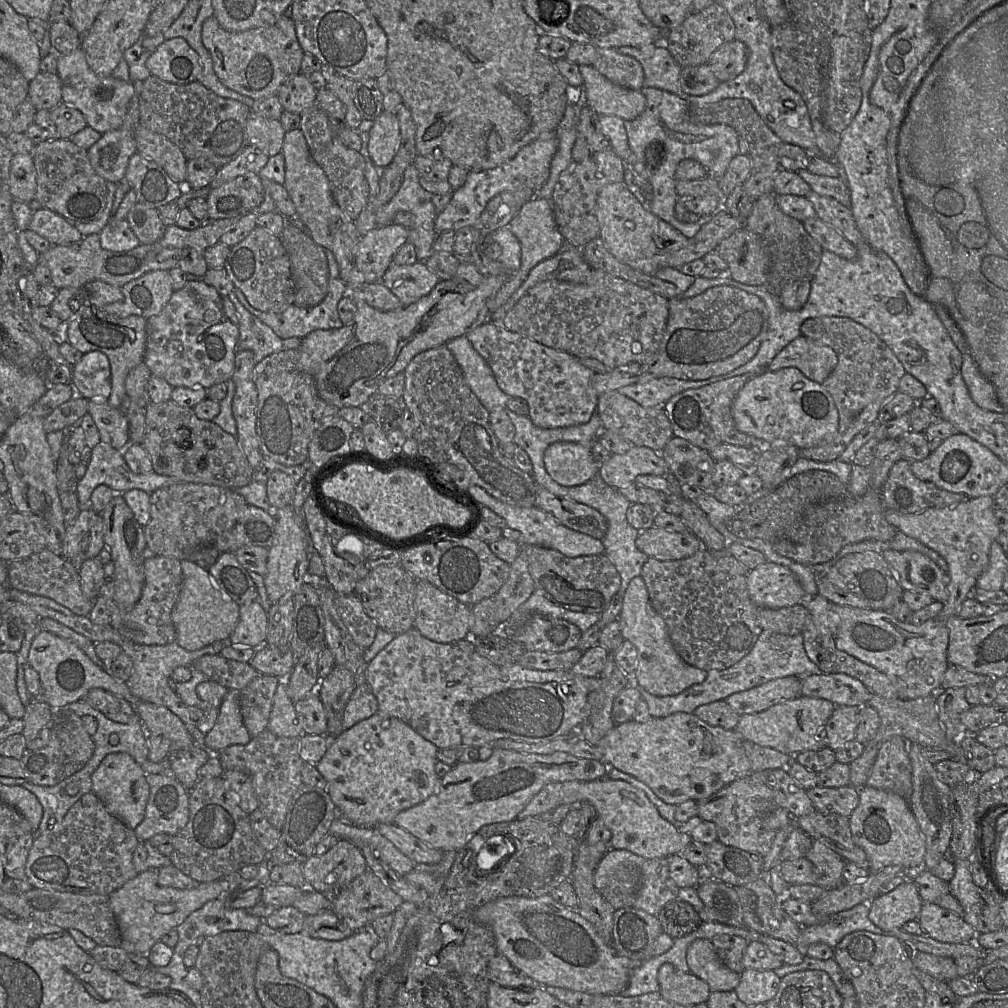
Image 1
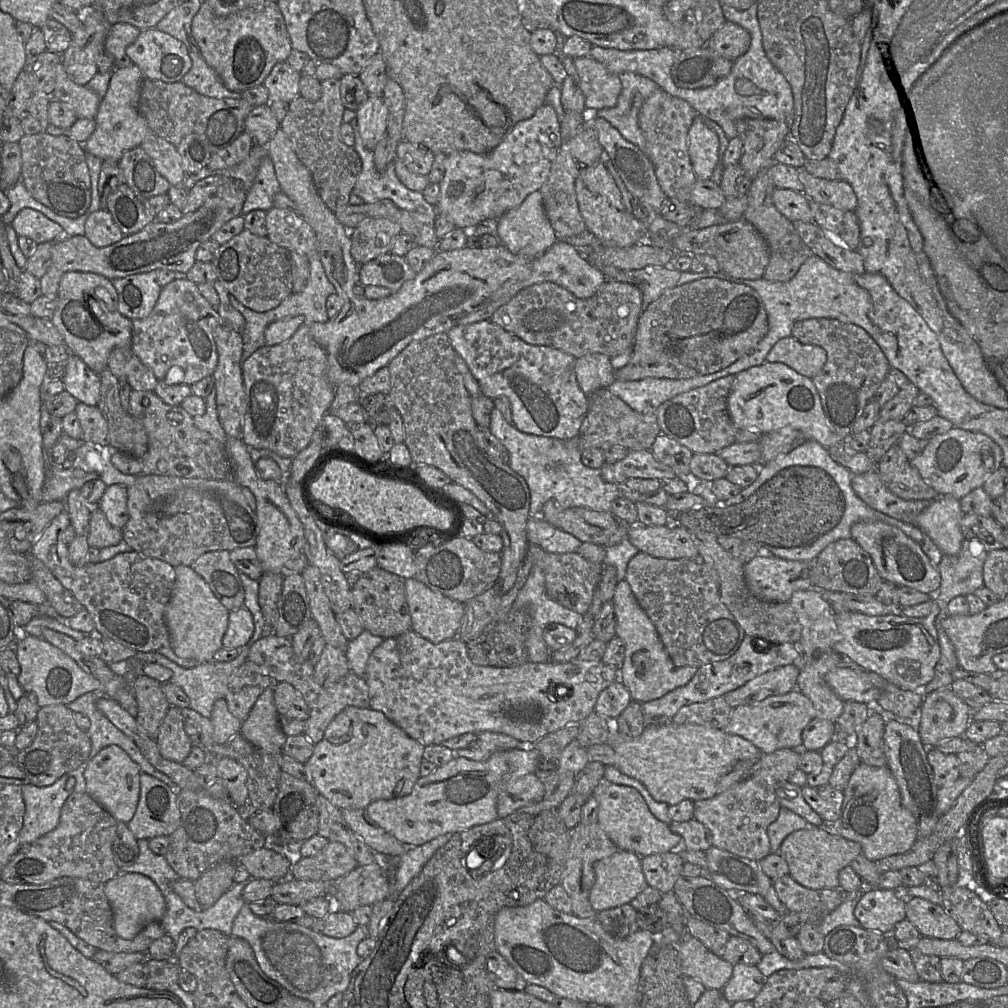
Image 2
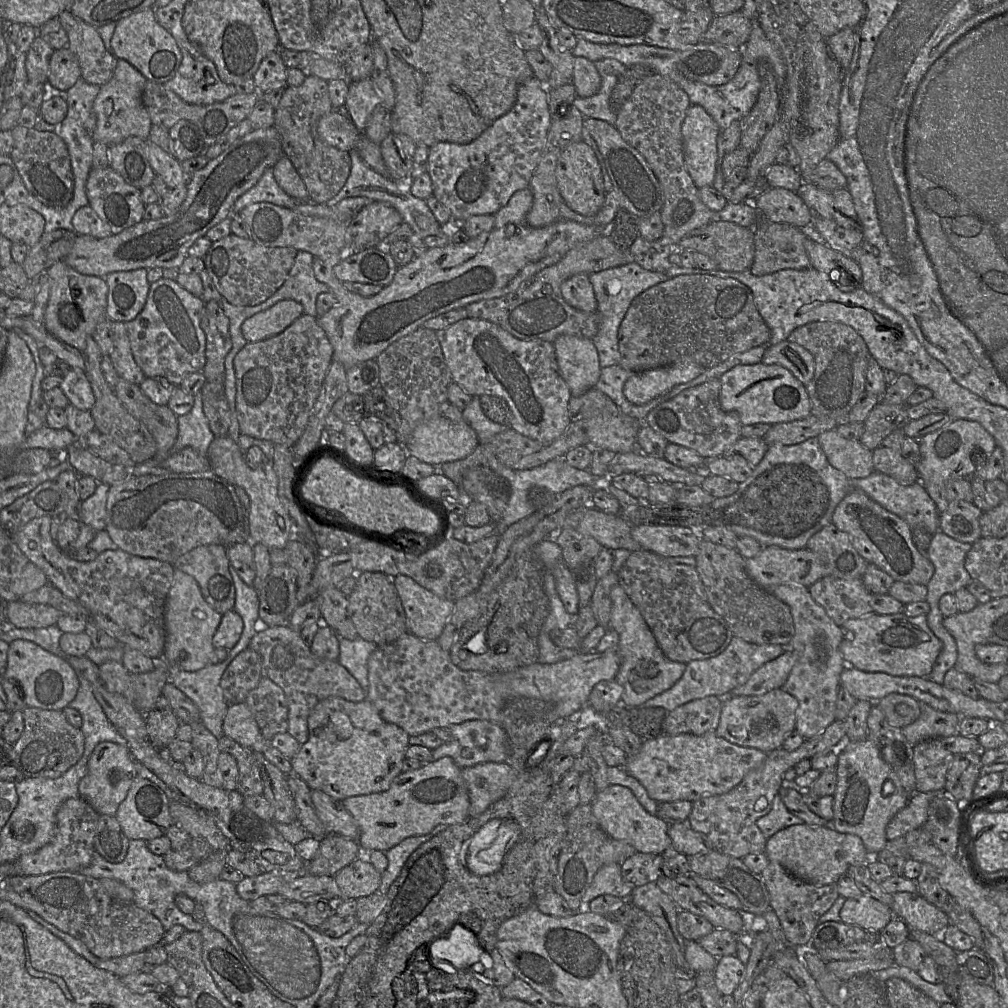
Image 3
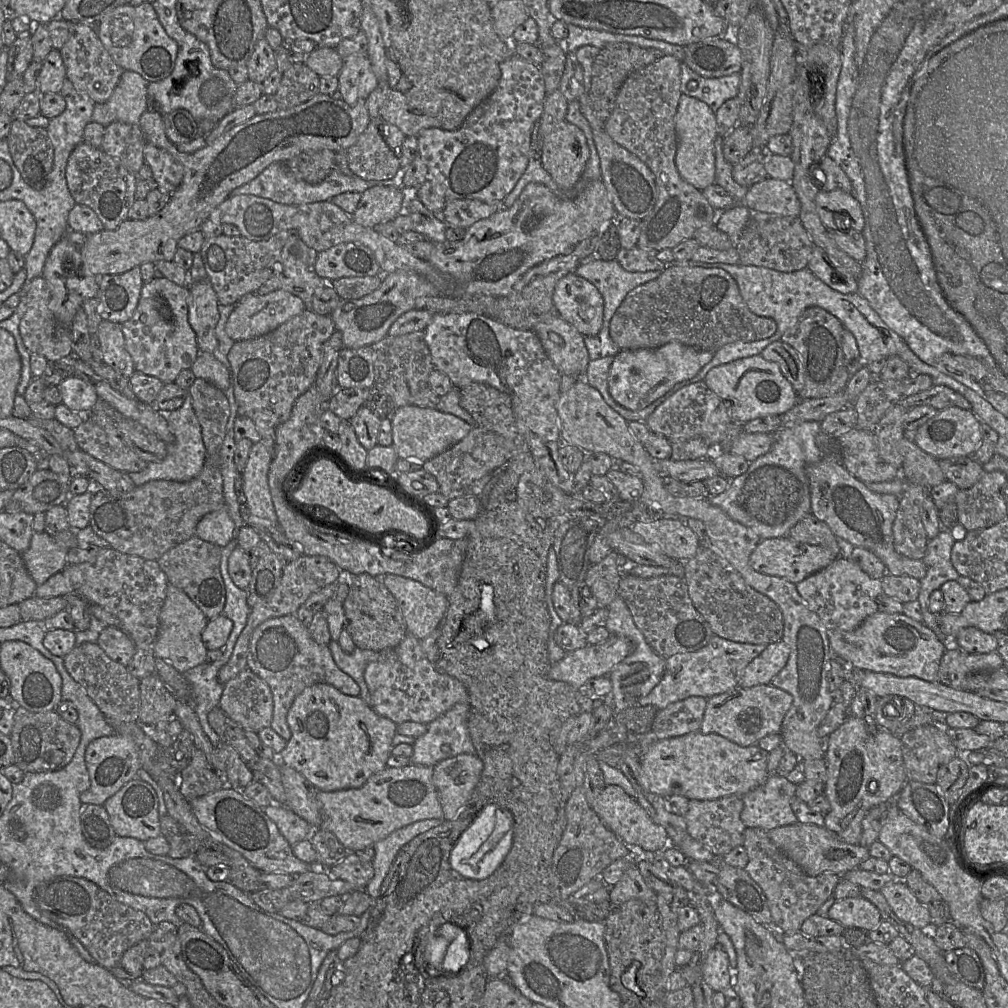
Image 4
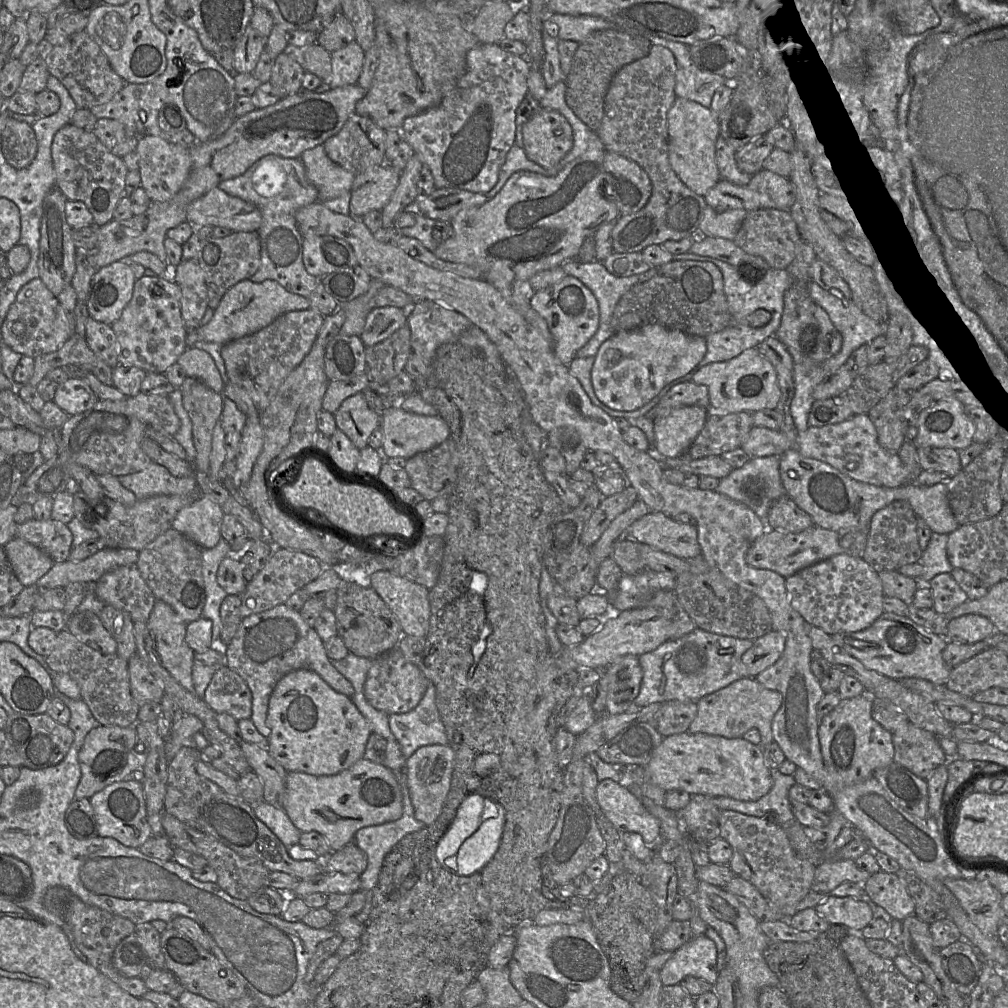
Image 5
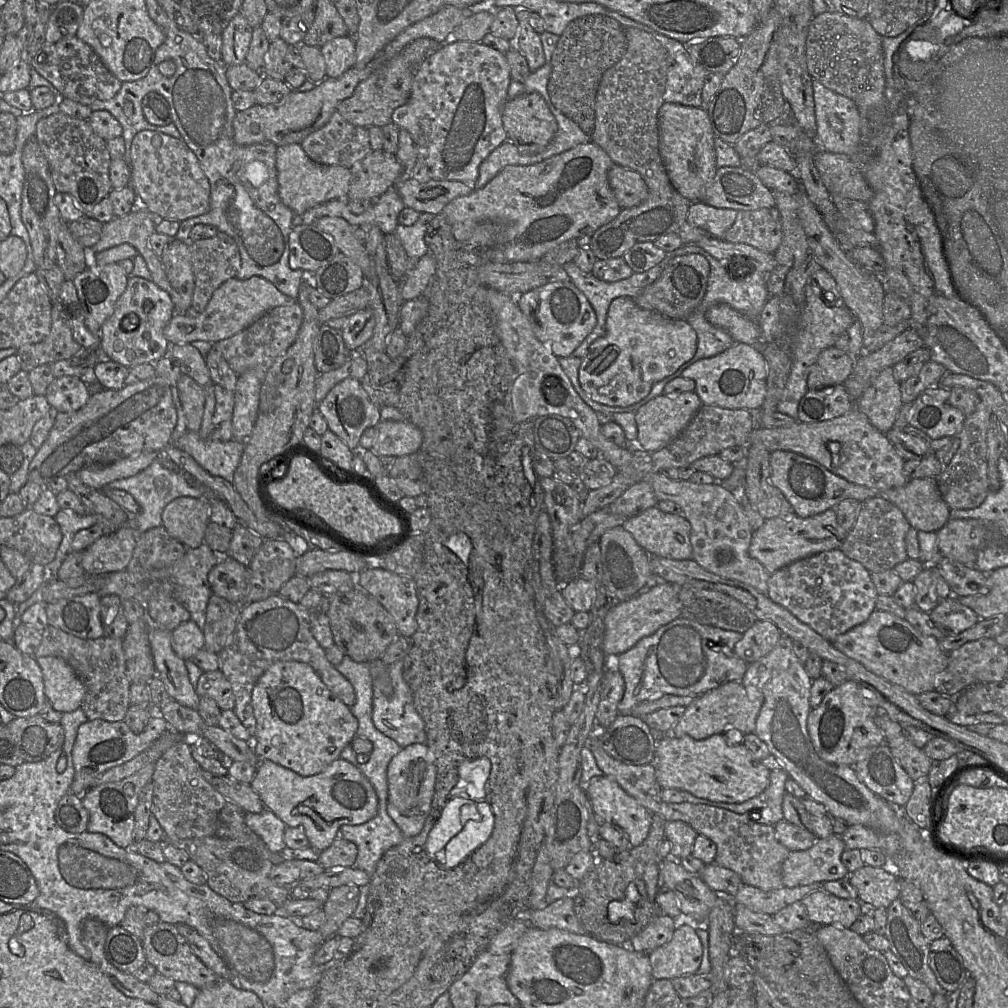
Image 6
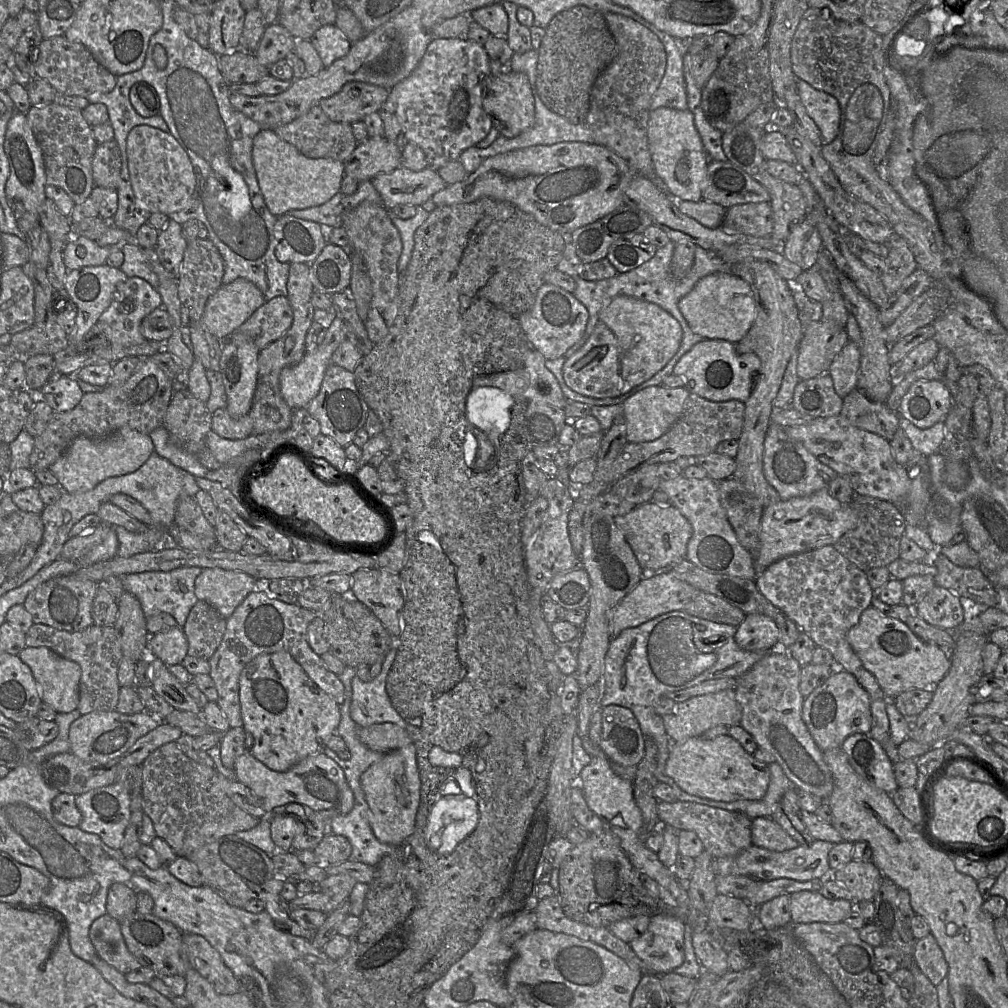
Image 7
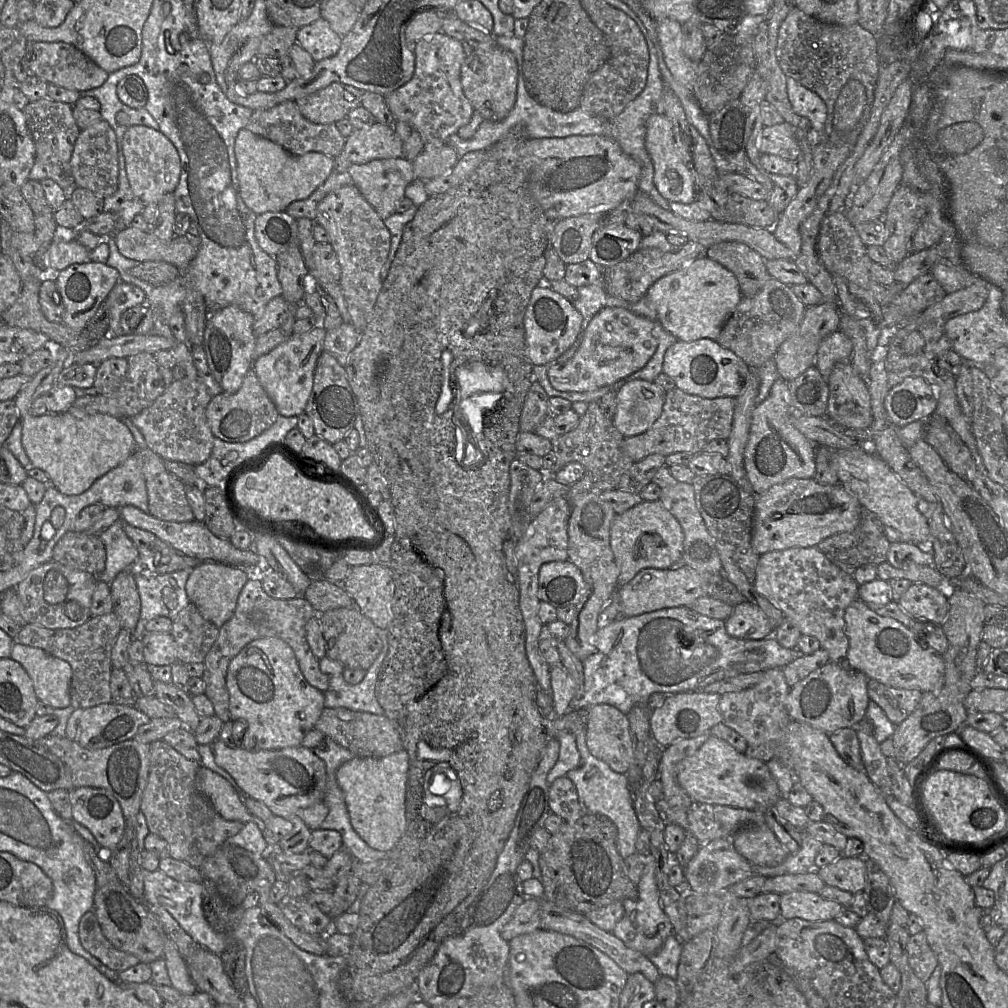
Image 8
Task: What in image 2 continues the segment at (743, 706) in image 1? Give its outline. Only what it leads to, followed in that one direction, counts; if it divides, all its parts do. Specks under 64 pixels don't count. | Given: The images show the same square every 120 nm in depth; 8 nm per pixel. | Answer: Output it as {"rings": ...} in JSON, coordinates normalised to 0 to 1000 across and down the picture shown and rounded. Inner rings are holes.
{"rings":[[[788,659],[769,663],[717,689],[725,702],[750,698],[762,691],[790,684],[793,664]]]}

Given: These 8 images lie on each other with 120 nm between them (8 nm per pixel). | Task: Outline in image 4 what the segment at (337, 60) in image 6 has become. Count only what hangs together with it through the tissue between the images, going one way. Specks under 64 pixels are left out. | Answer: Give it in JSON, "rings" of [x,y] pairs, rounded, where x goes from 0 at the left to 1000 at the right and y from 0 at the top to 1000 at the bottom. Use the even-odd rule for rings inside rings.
{"rings":[[[348,55],[342,58],[334,77],[334,93],[346,104],[357,98],[363,99],[375,84],[375,78],[369,70],[364,55]]]}

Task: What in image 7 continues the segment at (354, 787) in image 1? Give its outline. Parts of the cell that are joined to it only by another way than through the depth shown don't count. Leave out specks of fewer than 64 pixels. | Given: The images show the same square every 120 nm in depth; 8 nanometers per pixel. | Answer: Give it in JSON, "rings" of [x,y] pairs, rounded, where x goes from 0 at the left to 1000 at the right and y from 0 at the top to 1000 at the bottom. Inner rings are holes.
{"rings":[[[283,646],[258,649],[243,661],[237,672],[237,692],[242,725],[251,732],[248,748],[277,766],[283,766],[306,750],[319,746],[321,734],[333,728],[338,715],[337,699],[317,684]]]}

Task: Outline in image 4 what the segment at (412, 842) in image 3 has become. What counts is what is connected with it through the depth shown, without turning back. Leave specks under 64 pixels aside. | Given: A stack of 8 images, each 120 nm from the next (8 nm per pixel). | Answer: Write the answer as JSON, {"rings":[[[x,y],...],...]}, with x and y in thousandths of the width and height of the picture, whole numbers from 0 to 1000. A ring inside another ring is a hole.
{"rings":[[[436,813],[417,813],[393,823],[383,831],[373,835],[369,839],[371,842],[371,850],[368,855],[371,868],[361,884],[368,891],[373,892],[376,889],[379,875],[395,844],[411,830],[431,821],[436,818],[438,814],[438,813]]]}

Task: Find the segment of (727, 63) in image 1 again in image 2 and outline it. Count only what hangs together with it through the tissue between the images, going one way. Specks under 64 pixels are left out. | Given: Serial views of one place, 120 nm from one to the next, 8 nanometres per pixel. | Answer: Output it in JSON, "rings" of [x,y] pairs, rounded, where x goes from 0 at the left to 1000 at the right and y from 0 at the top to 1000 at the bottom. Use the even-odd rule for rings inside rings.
{"rings":[[[720,21],[703,39],[701,45],[714,56],[725,61],[741,52],[744,47],[744,33],[732,24]]]}

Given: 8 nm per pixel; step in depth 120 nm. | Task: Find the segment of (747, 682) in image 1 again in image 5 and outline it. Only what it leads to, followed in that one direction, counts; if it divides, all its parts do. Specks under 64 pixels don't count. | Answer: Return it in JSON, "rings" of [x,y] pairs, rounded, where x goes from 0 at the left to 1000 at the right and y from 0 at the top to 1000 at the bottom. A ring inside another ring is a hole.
{"rings":[[[691,622],[674,634],[663,635],[652,644],[633,651],[638,673],[629,701],[663,695],[692,695],[741,672],[736,651],[747,638],[748,635],[709,629]]]}

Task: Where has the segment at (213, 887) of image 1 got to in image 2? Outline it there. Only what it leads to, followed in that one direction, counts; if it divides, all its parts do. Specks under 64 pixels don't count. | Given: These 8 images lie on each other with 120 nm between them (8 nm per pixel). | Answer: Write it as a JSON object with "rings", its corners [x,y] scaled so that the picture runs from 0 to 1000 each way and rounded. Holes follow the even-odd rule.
{"rings":[[[119,865],[102,877],[103,887],[112,905],[112,920],[123,932],[132,932],[146,917],[160,914],[165,905],[165,895],[156,878],[138,866]]]}

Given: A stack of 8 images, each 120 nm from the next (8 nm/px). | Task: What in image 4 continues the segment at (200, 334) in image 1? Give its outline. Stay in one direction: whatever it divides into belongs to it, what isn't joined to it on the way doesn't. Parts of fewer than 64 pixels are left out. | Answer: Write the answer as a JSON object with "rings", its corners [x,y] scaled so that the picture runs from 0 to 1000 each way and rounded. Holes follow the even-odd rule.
{"rings":[[[156,273],[144,280],[131,314],[120,321],[124,343],[135,368],[173,380],[181,367],[188,366],[198,350],[192,327],[187,318],[187,285]]]}

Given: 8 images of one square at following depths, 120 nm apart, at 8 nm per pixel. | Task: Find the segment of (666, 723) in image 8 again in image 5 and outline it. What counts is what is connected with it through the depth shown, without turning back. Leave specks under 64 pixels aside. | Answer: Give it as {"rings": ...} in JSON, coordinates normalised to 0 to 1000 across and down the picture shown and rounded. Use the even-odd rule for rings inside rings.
{"rings":[[[737,672],[690,696],[692,705],[684,720],[684,727],[737,732],[744,723],[751,723],[755,728],[755,737],[751,740],[753,740],[756,748],[757,740],[768,735],[765,720],[767,712],[776,698],[776,689],[772,686],[759,683],[749,673]]]}

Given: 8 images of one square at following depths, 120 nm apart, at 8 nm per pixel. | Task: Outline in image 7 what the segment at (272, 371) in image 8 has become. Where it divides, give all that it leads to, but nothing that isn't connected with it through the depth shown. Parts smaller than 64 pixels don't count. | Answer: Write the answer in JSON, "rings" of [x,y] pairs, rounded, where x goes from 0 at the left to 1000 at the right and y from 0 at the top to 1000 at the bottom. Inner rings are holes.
{"rings":[[[333,314],[323,326],[320,338],[312,348],[305,348],[297,360],[286,363],[279,368],[277,373],[278,389],[287,404],[290,406],[304,405],[308,398],[315,391],[323,365],[327,362],[329,351],[344,335],[344,321],[338,314]]]}

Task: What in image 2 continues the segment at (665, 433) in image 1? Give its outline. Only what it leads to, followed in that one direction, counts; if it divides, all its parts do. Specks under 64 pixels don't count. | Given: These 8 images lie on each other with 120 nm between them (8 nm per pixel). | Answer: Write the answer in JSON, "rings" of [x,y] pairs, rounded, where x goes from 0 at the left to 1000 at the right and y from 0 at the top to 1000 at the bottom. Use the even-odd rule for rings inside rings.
{"rings":[[[596,385],[583,393],[580,415],[573,429],[575,441],[579,443],[616,442],[625,446],[645,446],[656,430],[651,411],[637,411],[626,406],[602,385]]]}

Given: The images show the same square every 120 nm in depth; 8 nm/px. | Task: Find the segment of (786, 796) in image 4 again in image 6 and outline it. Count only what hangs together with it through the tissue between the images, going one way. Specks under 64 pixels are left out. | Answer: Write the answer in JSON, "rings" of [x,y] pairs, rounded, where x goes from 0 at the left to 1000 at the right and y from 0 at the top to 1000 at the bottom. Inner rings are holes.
{"rings":[[[778,763],[764,765],[764,777],[754,789],[737,797],[709,796],[692,792],[681,785],[676,785],[680,796],[699,798],[718,802],[729,807],[744,808],[750,814],[760,818],[769,818],[778,813],[776,797],[778,793],[779,777],[783,773]]]}

